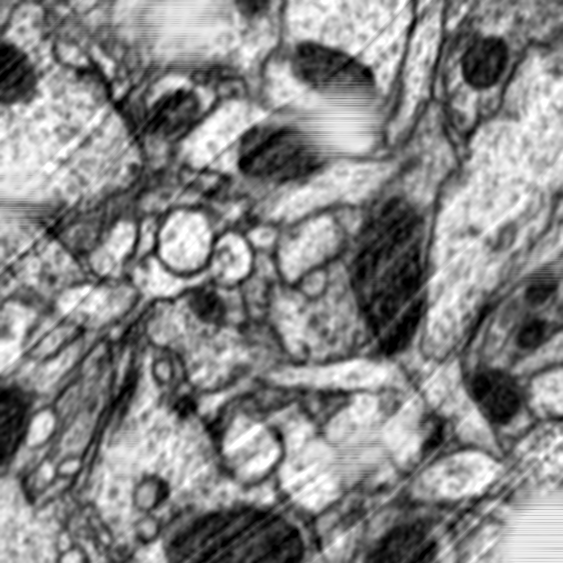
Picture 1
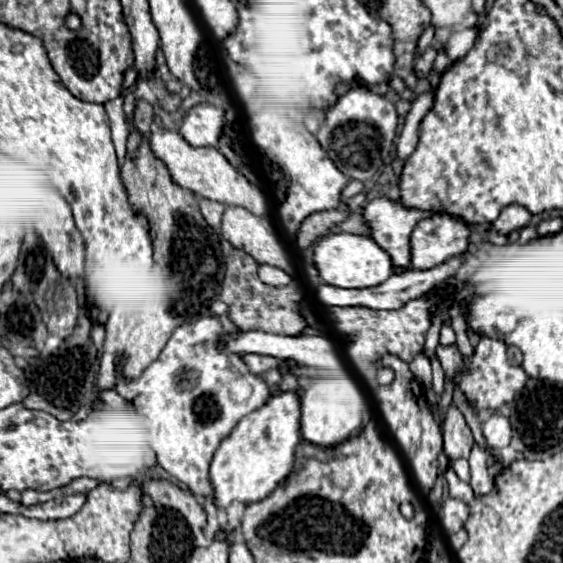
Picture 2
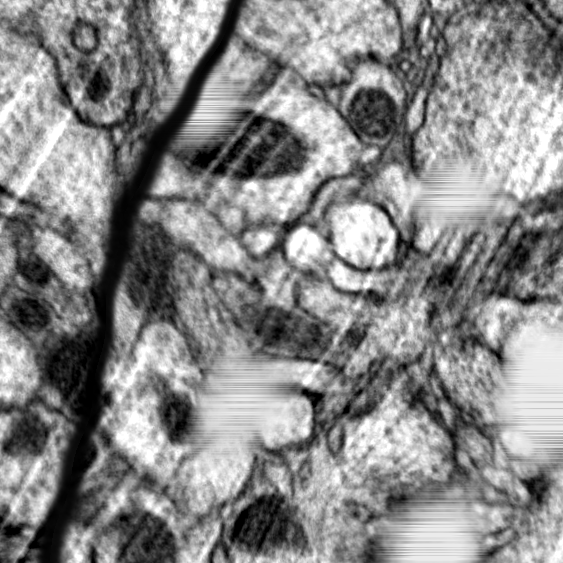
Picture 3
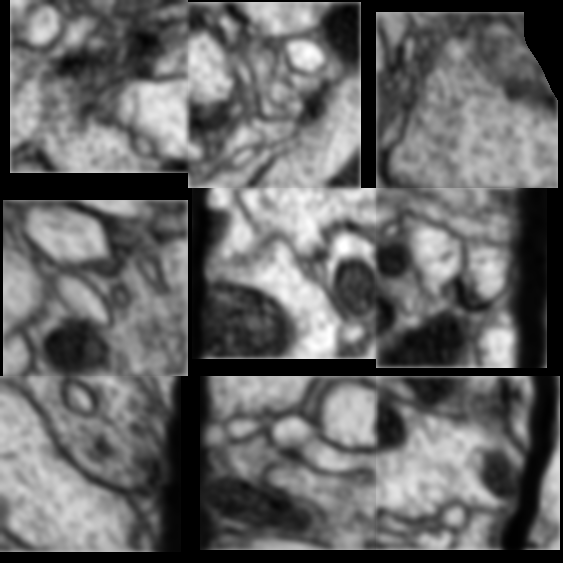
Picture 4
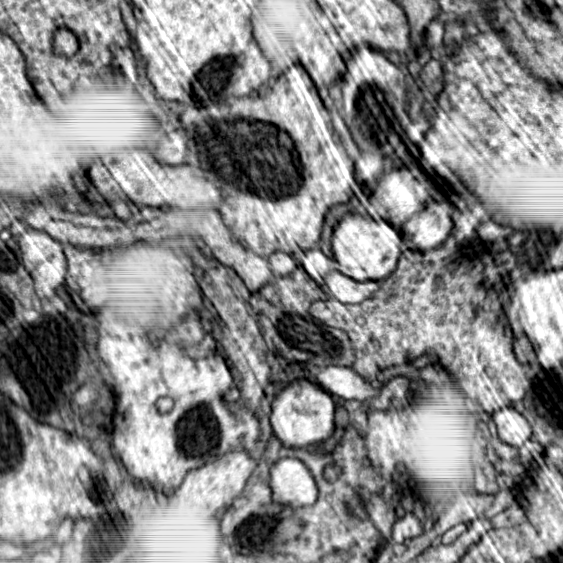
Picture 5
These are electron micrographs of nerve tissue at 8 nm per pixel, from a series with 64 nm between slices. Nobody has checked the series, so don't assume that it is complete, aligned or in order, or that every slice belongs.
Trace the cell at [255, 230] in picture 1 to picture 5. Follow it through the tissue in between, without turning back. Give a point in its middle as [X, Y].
[281, 264]

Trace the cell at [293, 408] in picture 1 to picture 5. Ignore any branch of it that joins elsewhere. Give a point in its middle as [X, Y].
[203, 494]

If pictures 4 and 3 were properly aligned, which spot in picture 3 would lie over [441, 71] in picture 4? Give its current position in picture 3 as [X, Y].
[456, 52]

